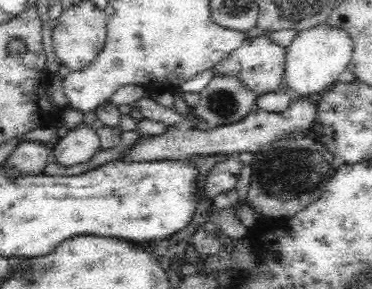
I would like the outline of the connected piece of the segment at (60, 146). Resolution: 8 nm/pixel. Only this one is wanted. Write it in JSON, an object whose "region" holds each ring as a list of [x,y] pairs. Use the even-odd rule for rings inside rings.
{"region":[[[84,124],[56,139],[54,147],[50,150],[49,159],[64,167],[74,167],[78,163],[90,161],[99,150],[100,142],[96,129],[88,128]]]}

